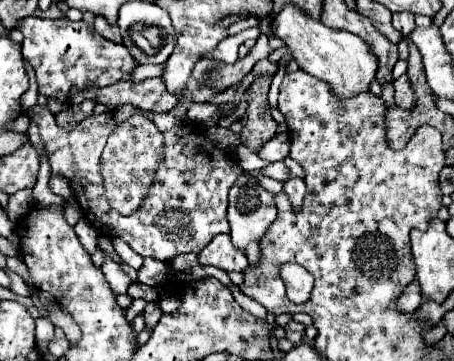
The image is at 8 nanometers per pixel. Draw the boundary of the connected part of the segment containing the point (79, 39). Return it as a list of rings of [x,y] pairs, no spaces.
[[[29,16],[21,20],[17,28],[25,36],[23,58],[35,70],[39,94],[55,98],[59,102],[67,100],[67,92],[73,84],[79,90],[85,90],[87,86],[109,86],[113,82],[119,82],[123,74],[133,72],[133,68],[137,66],[123,44],[115,44],[99,36],[95,30],[89,30],[83,20],[43,20]]]

